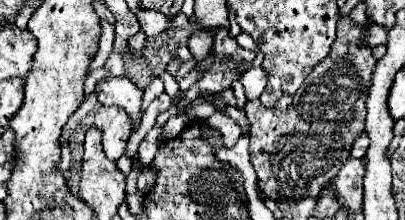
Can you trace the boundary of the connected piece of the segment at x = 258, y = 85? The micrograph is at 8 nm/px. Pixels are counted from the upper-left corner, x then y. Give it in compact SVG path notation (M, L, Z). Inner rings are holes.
M252 66L244 76L242 76L242 84L246 90L246 98L248 100L256 100L262 90L266 88L268 82L268 74L262 70L262 66Z

